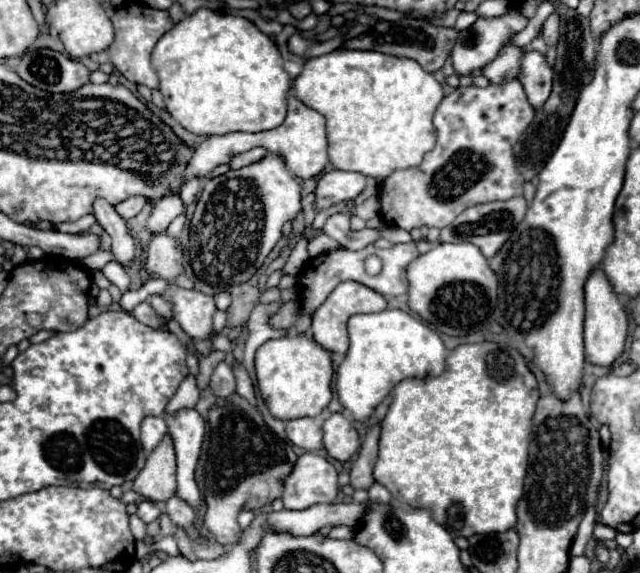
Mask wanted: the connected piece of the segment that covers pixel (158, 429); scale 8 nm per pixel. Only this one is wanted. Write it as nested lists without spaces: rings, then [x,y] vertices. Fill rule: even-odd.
[[[146,416],[142,420],[142,448],[146,452],[152,452],[152,448],[166,436],[168,428],[166,428],[166,422],[162,416]]]

